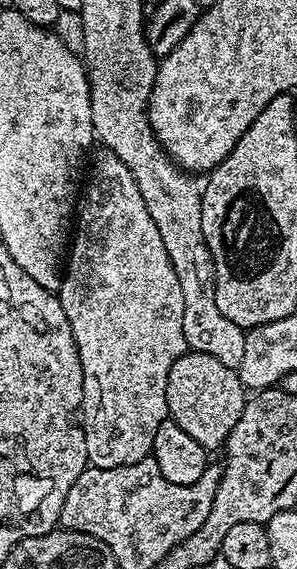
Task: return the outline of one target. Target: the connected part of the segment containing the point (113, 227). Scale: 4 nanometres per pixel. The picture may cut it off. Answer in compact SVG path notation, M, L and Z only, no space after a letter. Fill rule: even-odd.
M110 150L97 152L87 193L84 196L82 193L77 208L77 227L69 244L69 259L57 295L81 358L81 416L87 419L87 463L93 468L116 468L151 456L157 426L168 419L165 386L169 370L188 351L188 346L183 329L185 298L181 294L181 282L177 282L165 242L161 242L161 234L157 234L157 226L149 218L145 198L141 198L133 174L129 174L117 154Z

